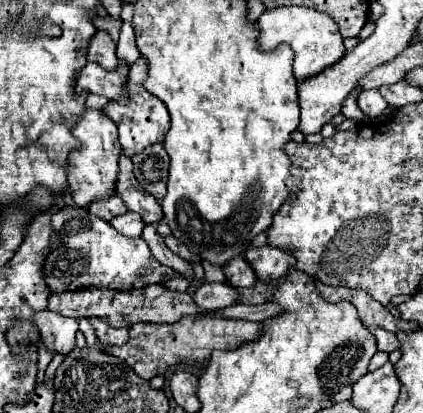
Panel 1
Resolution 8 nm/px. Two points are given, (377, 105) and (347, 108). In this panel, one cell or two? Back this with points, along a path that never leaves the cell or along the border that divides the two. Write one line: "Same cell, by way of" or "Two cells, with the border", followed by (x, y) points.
Two cells, with the border (363, 90), (357, 98), (357, 104), (362, 113), (368, 119), (371, 119), (372, 122)

